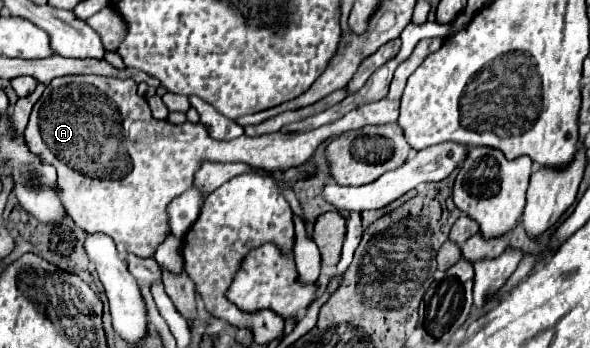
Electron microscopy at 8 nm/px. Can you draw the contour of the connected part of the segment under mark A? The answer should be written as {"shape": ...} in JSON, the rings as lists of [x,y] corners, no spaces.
{"shape":[[[441,38],[421,40],[413,54],[395,70],[389,94],[377,102],[363,104],[355,110],[351,110],[347,116],[343,116],[337,122],[325,124],[321,128],[303,132],[303,134],[263,134],[263,136],[239,136],[231,142],[213,142],[209,138],[207,128],[203,124],[191,124],[185,122],[181,126],[171,124],[169,120],[155,120],[151,116],[149,104],[145,98],[137,94],[137,82],[135,80],[121,80],[111,76],[63,76],[55,78],[43,92],[43,96],[35,102],[29,124],[25,128],[25,142],[31,154],[39,156],[41,162],[55,166],[57,170],[57,182],[55,190],[59,192],[59,198],[63,200],[63,206],[67,208],[67,214],[75,220],[77,226],[81,226],[85,232],[95,234],[101,232],[109,238],[113,238],[117,252],[123,254],[135,254],[141,258],[153,258],[157,246],[169,236],[169,216],[167,206],[173,198],[183,194],[191,188],[193,174],[197,172],[201,160],[213,160],[213,162],[243,162],[253,168],[261,168],[267,172],[281,172],[287,168],[295,168],[303,162],[307,162],[319,144],[323,144],[329,138],[341,136],[349,130],[357,130],[369,124],[389,124],[397,122],[399,118],[399,100],[403,96],[403,88],[407,78],[415,72],[415,68],[435,50],[439,50],[443,44]]]}

